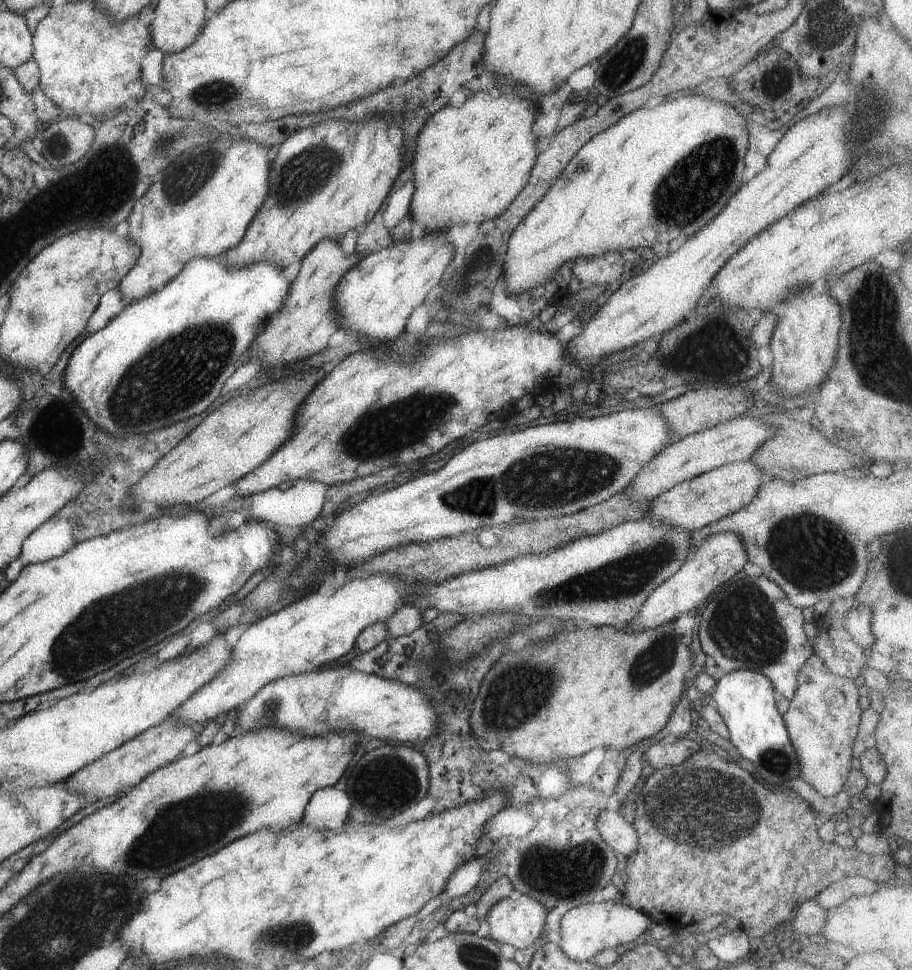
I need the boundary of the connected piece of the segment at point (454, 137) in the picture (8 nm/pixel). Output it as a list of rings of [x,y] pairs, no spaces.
[[[512,88],[511,94],[501,94],[501,96],[496,96],[494,92],[491,94],[491,92],[487,91],[467,94],[467,98],[461,106],[454,108],[448,104],[445,105],[437,112],[434,112],[418,130],[415,139],[414,157],[410,164],[411,172],[413,173],[412,185],[414,194],[411,195],[408,215],[410,215],[412,221],[417,220],[417,222],[420,222],[426,232],[445,232],[452,226],[462,226],[464,224],[471,224],[471,222],[479,224],[483,221],[491,220],[499,216],[525,186],[529,171],[532,169],[533,163],[535,162],[535,157],[539,154],[541,149],[537,148],[536,135],[532,131],[532,124],[535,120],[533,109],[529,108],[529,104],[525,101],[525,98],[515,96],[514,92],[515,90]]]

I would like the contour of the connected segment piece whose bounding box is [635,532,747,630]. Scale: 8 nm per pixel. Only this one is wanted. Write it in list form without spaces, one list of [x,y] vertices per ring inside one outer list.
[[[724,532],[708,536],[675,574],[649,593],[645,602],[638,608],[635,628],[645,630],[669,622],[673,618],[679,618],[682,614],[693,613],[717,586],[722,586],[731,576],[739,572],[746,561],[745,549],[740,538],[734,533]]]

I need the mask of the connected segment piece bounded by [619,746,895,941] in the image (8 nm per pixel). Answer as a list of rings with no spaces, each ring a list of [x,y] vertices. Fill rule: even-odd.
[[[710,747],[700,748],[689,755],[681,764],[675,766],[663,767],[657,769],[649,775],[639,794],[635,796],[635,816],[631,826],[635,829],[638,836],[636,849],[626,856],[624,872],[626,879],[624,882],[624,890],[620,892],[619,898],[625,904],[634,909],[644,912],[652,922],[666,922],[673,930],[679,931],[688,925],[699,923],[700,920],[711,916],[711,914],[727,914],[731,918],[737,919],[742,931],[748,936],[750,941],[757,941],[760,936],[769,933],[775,925],[781,924],[786,920],[790,920],[794,913],[794,908],[803,901],[813,899],[828,884],[835,882],[843,877],[857,875],[868,878],[870,881],[878,885],[888,884],[889,878],[893,876],[895,864],[889,856],[871,856],[859,852],[855,847],[849,850],[842,850],[834,847],[833,843],[822,842],[817,835],[816,815],[810,806],[789,789],[785,790],[767,790],[761,786],[761,794],[759,794],[759,782],[751,778],[751,774],[741,769],[731,759],[720,751]]]

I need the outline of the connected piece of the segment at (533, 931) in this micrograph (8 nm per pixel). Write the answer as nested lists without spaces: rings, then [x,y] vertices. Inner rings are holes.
[[[521,895],[517,900],[502,898],[484,918],[489,925],[488,937],[497,943],[511,944],[515,949],[524,949],[541,934],[546,914],[530,896]]]

